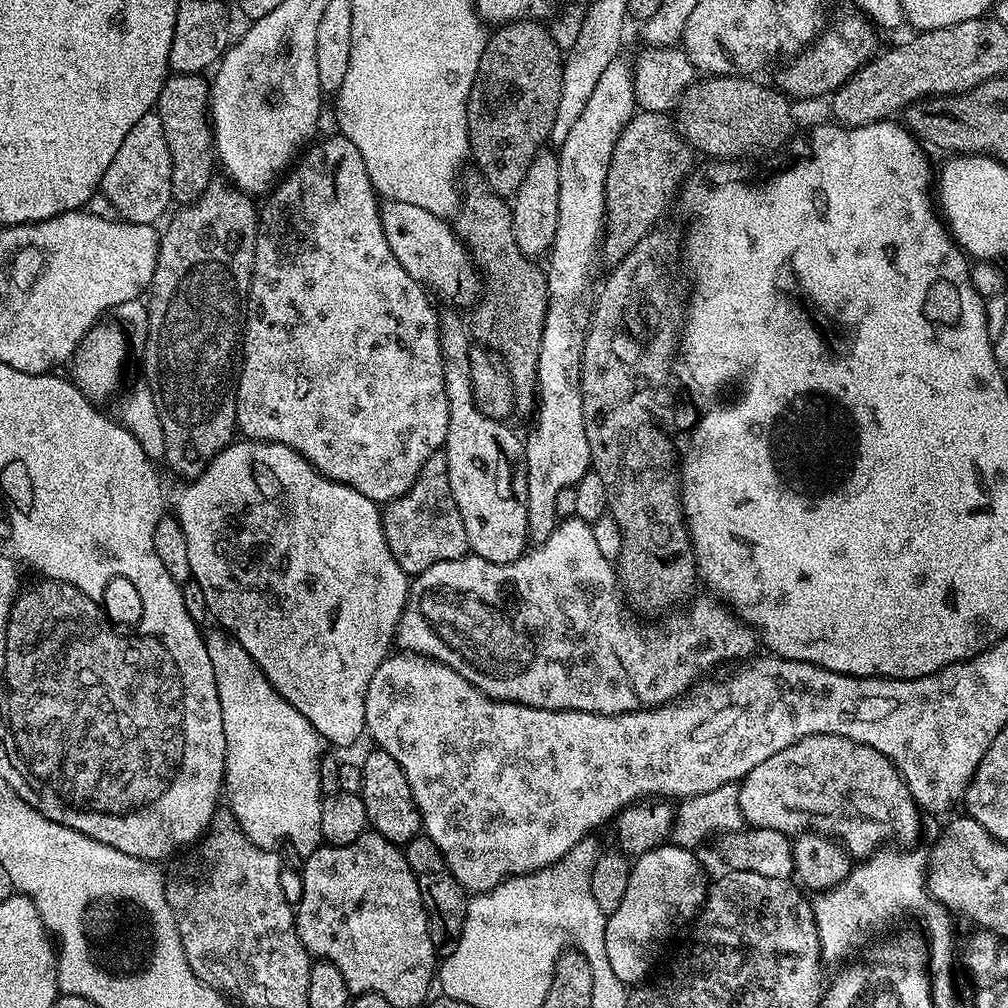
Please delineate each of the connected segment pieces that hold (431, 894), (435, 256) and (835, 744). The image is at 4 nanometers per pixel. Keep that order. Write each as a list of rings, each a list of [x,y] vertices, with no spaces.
[[[423,834],[415,836],[409,844],[403,845],[402,851],[410,870],[414,870],[414,882],[418,882],[418,890],[422,894],[422,902],[428,915],[430,938],[437,957],[443,958],[454,954],[458,938],[462,938],[462,926],[466,922],[469,897],[454,878],[454,874],[450,874],[438,846],[434,846],[434,842],[427,836]]]
[[[385,199],[380,200],[380,217],[386,242],[390,242],[390,250],[394,250],[394,258],[402,262],[402,270],[406,270],[410,278],[424,285],[425,289],[445,296],[448,302],[452,302],[456,295],[460,295],[462,303],[470,303],[469,305],[473,303],[468,291],[476,284],[475,278],[472,277],[474,264],[468,249],[460,243],[455,227],[445,217],[430,214],[430,210],[422,210],[422,206],[414,206],[414,202]]]
[[[814,734],[794,742],[794,746],[786,746],[786,750],[778,750],[778,754],[766,758],[766,762],[762,762],[760,765],[754,766],[754,770],[750,770],[750,774],[741,781],[739,791],[741,814],[743,814],[745,821],[751,827],[769,828],[770,830],[778,830],[779,832],[787,832],[789,834],[807,832],[809,829],[814,832],[823,832],[839,840],[852,853],[853,857],[856,858],[867,858],[881,846],[887,845],[889,842],[896,842],[892,840],[901,840],[904,843],[901,845],[904,846],[915,845],[912,843],[920,836],[921,809],[917,807],[916,799],[912,796],[900,771],[890,762],[890,758],[878,754],[878,750],[874,750],[862,742],[854,742],[850,738],[842,738],[834,734]]]

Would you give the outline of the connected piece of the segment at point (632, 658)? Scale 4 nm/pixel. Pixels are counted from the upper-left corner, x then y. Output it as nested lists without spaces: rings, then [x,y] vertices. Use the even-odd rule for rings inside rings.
[[[575,518],[561,520],[557,524],[554,534],[550,534],[550,538],[546,538],[546,542],[525,551],[524,555],[519,556],[512,564],[490,562],[481,556],[469,554],[457,560],[447,560],[430,566],[411,581],[408,601],[404,607],[404,613],[400,615],[400,624],[397,626],[395,643],[401,644],[404,647],[401,649],[405,653],[436,660],[439,664],[448,666],[450,670],[462,674],[462,678],[466,678],[466,682],[470,682],[480,692],[485,692],[491,700],[511,700],[522,706],[541,708],[542,710],[593,712],[599,716],[621,716],[627,712],[641,712],[644,708],[661,708],[664,704],[671,704],[673,700],[679,700],[684,693],[696,687],[711,673],[708,672],[711,668],[716,668],[719,664],[728,664],[731,660],[744,662],[757,655],[758,633],[756,629],[744,623],[727,604],[712,594],[697,595],[683,610],[673,611],[671,615],[664,618],[669,618],[669,620],[664,620],[661,624],[648,624],[643,628],[635,620],[637,617],[630,611],[629,605],[624,599],[613,561],[611,559],[608,561],[607,554],[600,549],[600,544],[596,541],[592,528],[593,525],[586,520]]]

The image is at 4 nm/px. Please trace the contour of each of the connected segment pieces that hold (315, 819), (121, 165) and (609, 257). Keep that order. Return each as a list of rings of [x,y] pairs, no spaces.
[[[212,630],[207,635],[210,637],[210,642],[204,642],[204,645],[210,654],[210,660],[214,660],[214,672],[218,672],[218,678],[214,678],[214,682],[220,685],[218,702],[222,706],[222,730],[226,730],[224,792],[226,793],[226,804],[228,800],[227,807],[234,814],[236,821],[240,823],[240,828],[246,834],[246,838],[250,838],[250,842],[254,842],[254,846],[276,850],[281,847],[279,844],[289,844],[300,855],[300,858],[307,858],[315,848],[321,847],[322,844],[320,839],[320,802],[322,799],[322,784],[320,788],[320,755],[326,749],[326,743],[311,722],[304,718],[267,680],[266,674],[255,664],[254,658],[242,648],[237,640],[232,644],[226,642],[226,638],[222,638],[222,630]]]
[[[153,110],[147,112],[138,122],[134,122],[134,130],[126,134],[122,146],[118,146],[118,154],[114,154],[114,162],[106,168],[99,191],[117,208],[119,215],[131,224],[155,225],[156,219],[173,203],[171,196],[171,160],[167,149],[166,137],[162,132],[159,114]]]
[[[639,111],[627,126],[623,128],[623,132],[618,138],[618,142],[614,148],[614,154],[610,158],[610,166],[608,167],[608,173],[606,174],[606,206],[604,211],[606,213],[606,235],[602,241],[602,260],[603,263],[608,263],[608,266],[614,266],[618,262],[622,262],[622,258],[626,258],[626,254],[630,250],[634,250],[634,246],[638,246],[638,242],[642,242],[642,238],[646,238],[646,234],[653,231],[657,227],[656,224],[664,216],[664,211],[668,208],[668,203],[672,200],[672,195],[677,195],[678,189],[683,185],[684,181],[689,176],[693,175],[694,168],[692,168],[692,156],[694,157],[694,149],[683,136],[680,135],[679,129],[676,128],[673,119],[663,112],[646,112]]]

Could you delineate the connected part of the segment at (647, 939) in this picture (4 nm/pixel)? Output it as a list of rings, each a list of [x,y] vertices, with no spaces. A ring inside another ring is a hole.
[[[665,842],[635,857],[626,895],[618,910],[607,913],[604,922],[606,958],[610,961],[610,970],[614,970],[625,986],[647,981],[648,971],[656,960],[656,951],[671,934],[676,920],[684,924],[689,919],[689,923],[704,907],[710,880],[704,877],[698,856],[695,851]]]

